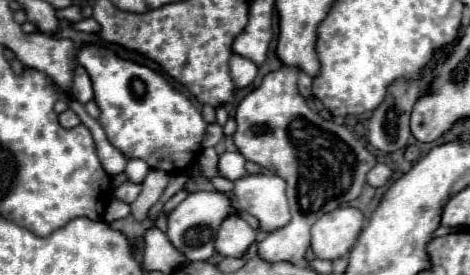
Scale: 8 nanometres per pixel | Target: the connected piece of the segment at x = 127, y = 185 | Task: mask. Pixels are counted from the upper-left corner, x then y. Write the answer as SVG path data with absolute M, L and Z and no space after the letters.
M124 182L120 188L114 188L114 198L126 202L126 204L132 204L140 194L140 186L138 184L132 184L132 182Z

